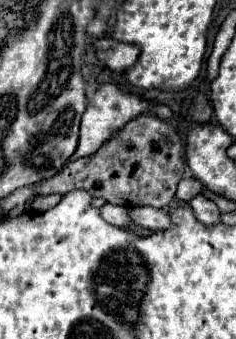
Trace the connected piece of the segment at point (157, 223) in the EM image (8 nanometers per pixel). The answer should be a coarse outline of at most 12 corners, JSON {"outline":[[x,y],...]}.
{"outline":[[129,207],[135,225],[163,231],[171,225],[163,209]]}

